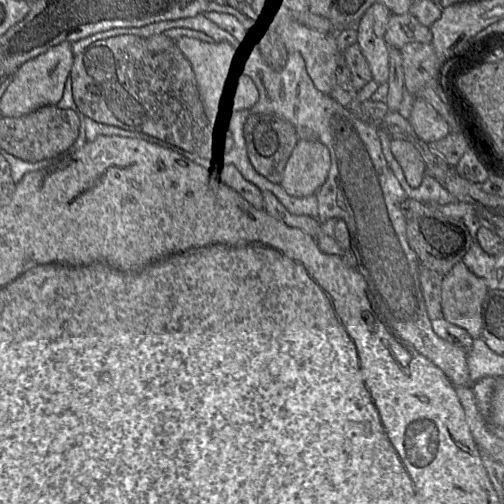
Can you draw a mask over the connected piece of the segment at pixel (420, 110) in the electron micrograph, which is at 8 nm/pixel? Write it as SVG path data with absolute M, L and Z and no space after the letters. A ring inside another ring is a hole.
M415 97L408 121L417 137L427 143L450 133L447 122L421 97Z

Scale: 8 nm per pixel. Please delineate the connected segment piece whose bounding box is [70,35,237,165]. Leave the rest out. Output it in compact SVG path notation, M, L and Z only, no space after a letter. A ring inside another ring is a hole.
M135 35L96 41L74 57L70 71L73 99L82 114L92 120L132 132L145 133L219 165L233 165L237 158L237 132L221 133L209 121L200 99L191 63L174 45L162 52L148 49L146 40Z

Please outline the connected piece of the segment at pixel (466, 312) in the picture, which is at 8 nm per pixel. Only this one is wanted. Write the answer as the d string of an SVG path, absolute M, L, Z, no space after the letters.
M461 261L442 280L441 307L444 318L468 331L473 339L481 337L482 306L488 286Z

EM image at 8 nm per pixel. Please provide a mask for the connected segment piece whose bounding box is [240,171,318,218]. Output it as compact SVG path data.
M240 171L246 180L256 185L262 192L272 192L278 200L286 207L286 209L294 215L306 215L317 218L318 216L318 201L315 195L306 197L294 197L289 195L281 186L268 181L264 176L254 178L254 181L248 179L242 171Z

